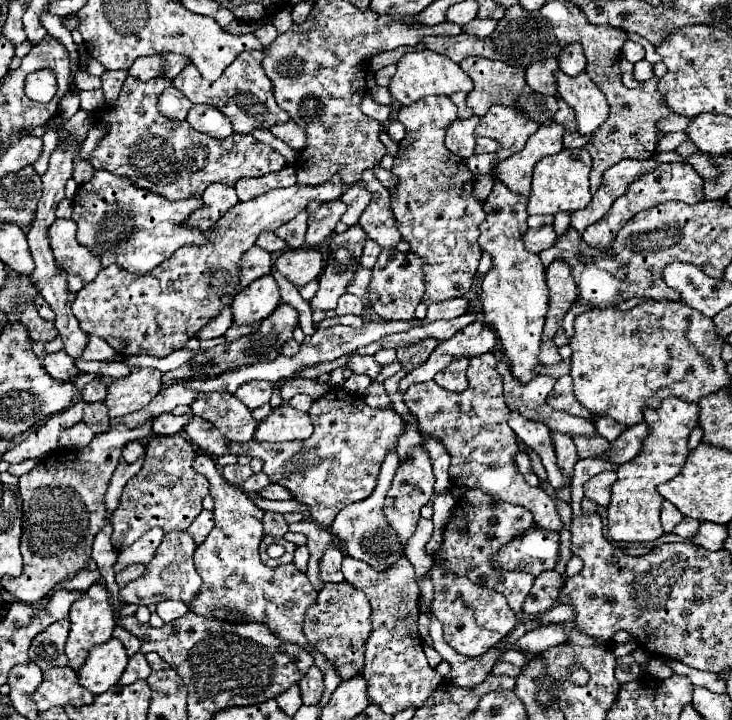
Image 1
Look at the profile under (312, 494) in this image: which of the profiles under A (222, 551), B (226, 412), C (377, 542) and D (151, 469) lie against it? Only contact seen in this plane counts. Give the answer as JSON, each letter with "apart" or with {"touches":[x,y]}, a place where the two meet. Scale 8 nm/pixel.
{"A":{"touches":[206,453]},"B":{"touches":[220,431]},"C":{"touches":[370,494]},"D":{"touches":[190,440]}}

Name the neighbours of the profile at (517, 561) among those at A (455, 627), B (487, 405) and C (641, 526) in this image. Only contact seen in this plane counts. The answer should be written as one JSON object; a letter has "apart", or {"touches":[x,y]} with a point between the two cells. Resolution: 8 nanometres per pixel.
{"A":"apart","B":{"touches":[546,528]},"C":"apart"}

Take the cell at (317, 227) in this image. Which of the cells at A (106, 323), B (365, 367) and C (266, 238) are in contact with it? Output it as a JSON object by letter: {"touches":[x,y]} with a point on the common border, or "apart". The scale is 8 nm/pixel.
{"A":{"touches":[321,200]},"B":"apart","C":"apart"}

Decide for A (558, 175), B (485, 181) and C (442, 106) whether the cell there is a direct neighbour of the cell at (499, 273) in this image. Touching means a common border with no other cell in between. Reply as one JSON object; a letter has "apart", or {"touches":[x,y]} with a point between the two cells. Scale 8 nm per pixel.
{"A":{"touches":[526,206]},"B":{"touches":[490,191]},"C":{"touches":[478,226]}}

